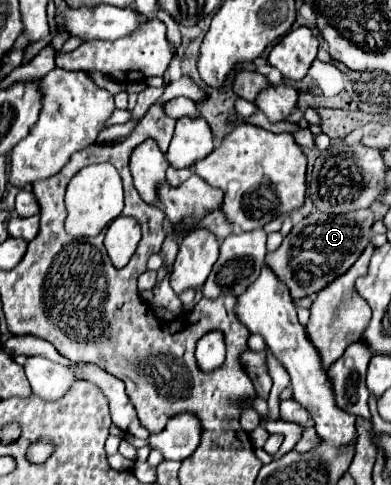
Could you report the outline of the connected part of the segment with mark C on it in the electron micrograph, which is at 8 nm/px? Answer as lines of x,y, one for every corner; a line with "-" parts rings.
370,209
350,211
346,215
334,217
324,213
312,213
292,227
292,231
284,237
282,245
274,253
266,255
264,265
270,267
278,275
278,279
290,289
292,299
314,295
322,291
326,283
332,283
332,279
344,275
344,271
354,265
354,261
362,255
364,247
370,241
372,223
374,215

